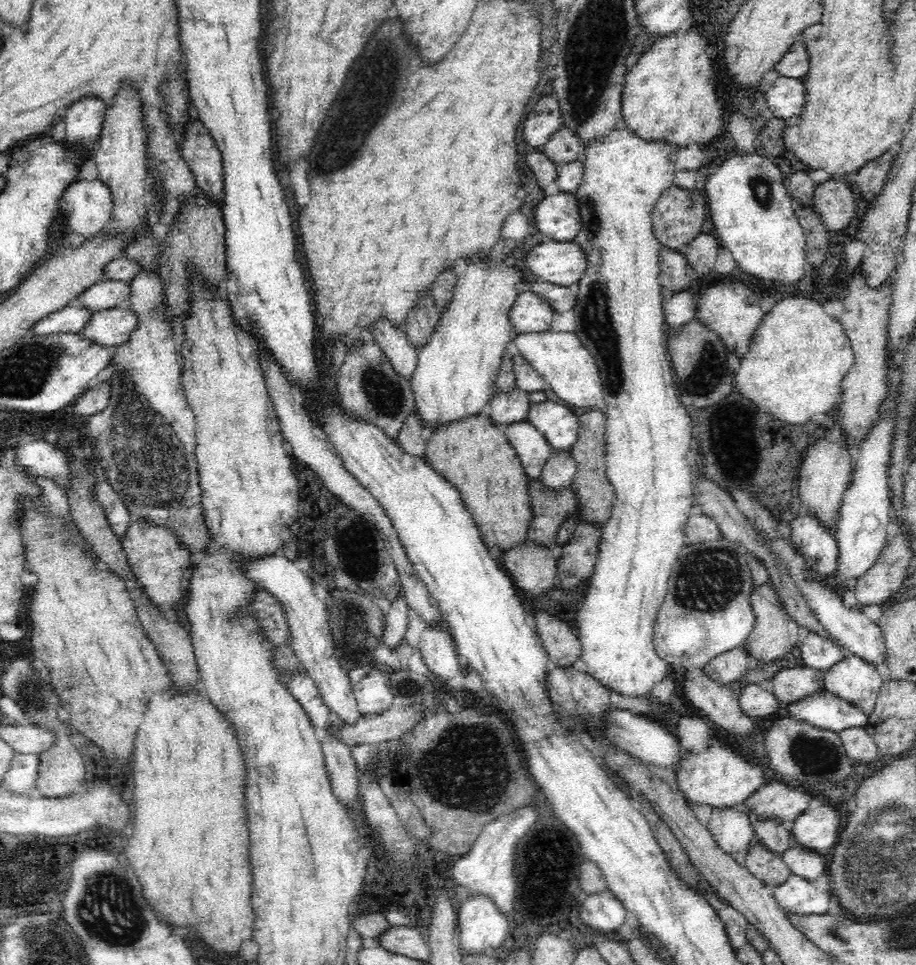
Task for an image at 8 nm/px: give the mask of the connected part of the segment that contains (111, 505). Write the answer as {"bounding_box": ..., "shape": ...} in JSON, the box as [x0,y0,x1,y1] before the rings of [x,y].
{"bounding_box":[96,478,133,540],"shape":[[[108,478],[101,479],[96,484],[96,497],[98,497],[98,501],[100,501],[102,509],[104,509],[109,526],[112,527],[117,538],[122,540],[133,521],[127,504],[120,498]]]}

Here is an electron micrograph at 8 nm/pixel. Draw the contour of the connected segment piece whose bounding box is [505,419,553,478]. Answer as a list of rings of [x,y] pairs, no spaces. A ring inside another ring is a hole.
[[[528,419],[505,425],[506,436],[526,469],[528,478],[540,476],[553,447]]]

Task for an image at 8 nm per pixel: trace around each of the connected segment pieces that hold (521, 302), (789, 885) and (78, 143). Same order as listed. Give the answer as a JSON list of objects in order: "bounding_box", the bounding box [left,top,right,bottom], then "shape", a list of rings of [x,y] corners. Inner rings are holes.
[{"bounding_box":[511,288,555,334],"shape":[[[530,288],[520,293],[511,311],[511,321],[519,334],[544,332],[554,320],[555,306]]]},{"bounding_box":[774,874,835,914],"shape":[[[791,874],[782,884],[776,885],[774,897],[780,903],[780,907],[786,911],[786,914],[790,911],[796,913],[828,913],[832,898],[835,898],[829,889],[818,890],[812,881],[797,874]]]},{"bounding_box":[62,95,105,156],"shape":[[[98,95],[82,96],[67,107],[65,134],[62,141],[74,149],[84,149],[91,156],[91,148],[97,141],[101,129],[101,120],[105,113],[105,103]]]}]

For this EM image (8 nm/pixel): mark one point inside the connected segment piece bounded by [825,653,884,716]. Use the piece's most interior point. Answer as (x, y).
(855, 679)

